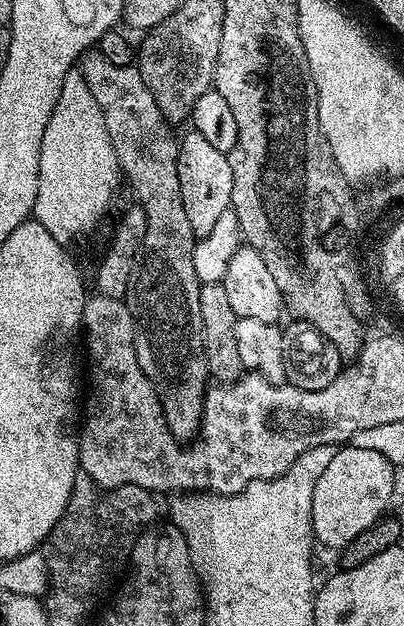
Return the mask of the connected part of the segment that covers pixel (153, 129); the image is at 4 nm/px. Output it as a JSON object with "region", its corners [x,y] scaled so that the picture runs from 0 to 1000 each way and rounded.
{"region":[[[243,78],[218,80],[200,96],[200,112],[220,144],[250,171],[270,225],[285,240],[302,284],[334,297],[342,329],[364,340],[359,379],[349,406],[324,442],[324,458],[314,463],[309,482],[324,497],[334,537],[334,562],[349,589],[364,597],[364,607],[384,618],[394,645],[403,650],[403,669],[413,676],[431,701],[473,704],[490,696],[493,681],[502,676],[502,641],[512,634],[517,594],[510,570],[502,567],[502,513],[495,450],[478,430],[478,398],[488,379],[458,347],[458,321],[448,321],[448,289],[438,289],[438,251],[443,222],[423,217],[426,204],[406,190],[369,136],[349,123],[342,105],[280,104],[260,97]]]}

